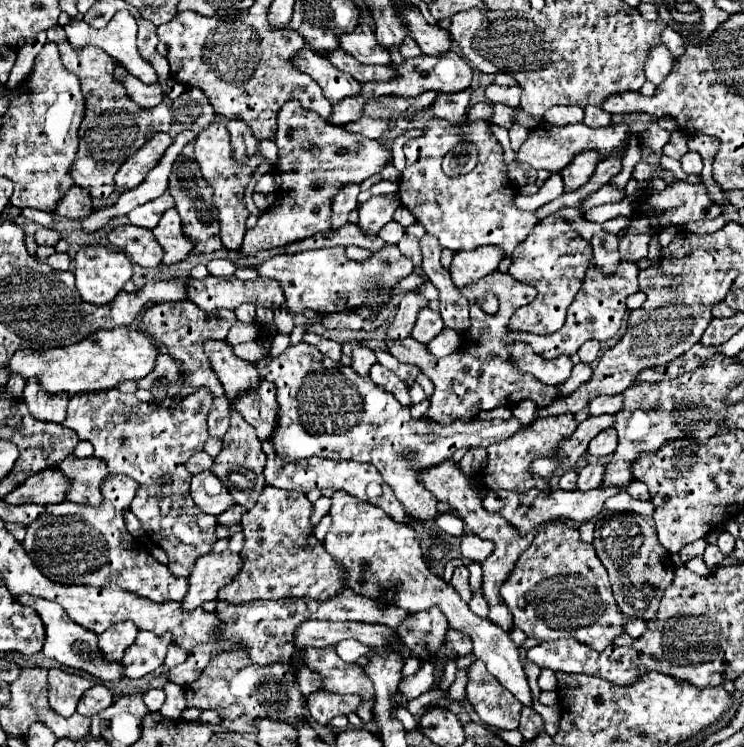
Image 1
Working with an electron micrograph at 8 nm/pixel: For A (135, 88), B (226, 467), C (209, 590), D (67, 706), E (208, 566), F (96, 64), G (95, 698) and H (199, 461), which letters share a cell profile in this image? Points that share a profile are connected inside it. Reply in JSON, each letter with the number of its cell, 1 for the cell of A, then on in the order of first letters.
{"A":1,"B":2,"C":3,"D":4,"E":3,"F":5,"G":6,"H":7}

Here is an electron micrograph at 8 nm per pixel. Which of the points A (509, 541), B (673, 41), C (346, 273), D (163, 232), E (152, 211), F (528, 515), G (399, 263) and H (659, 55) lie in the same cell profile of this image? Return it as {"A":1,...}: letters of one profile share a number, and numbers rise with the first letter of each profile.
{"A":1,"B":2,"C":3,"D":4,"E":5,"F":6,"G":3,"H":7}

